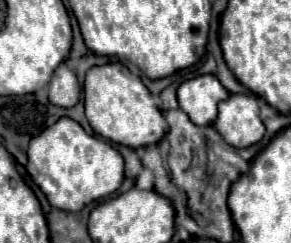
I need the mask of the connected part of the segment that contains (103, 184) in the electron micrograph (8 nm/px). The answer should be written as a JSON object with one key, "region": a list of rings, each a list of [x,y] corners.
{"region":[[[64,116],[30,140],[26,170],[32,182],[44,192],[50,206],[78,212],[86,204],[120,188],[124,180],[124,158],[114,146],[88,136],[76,120]]]}

